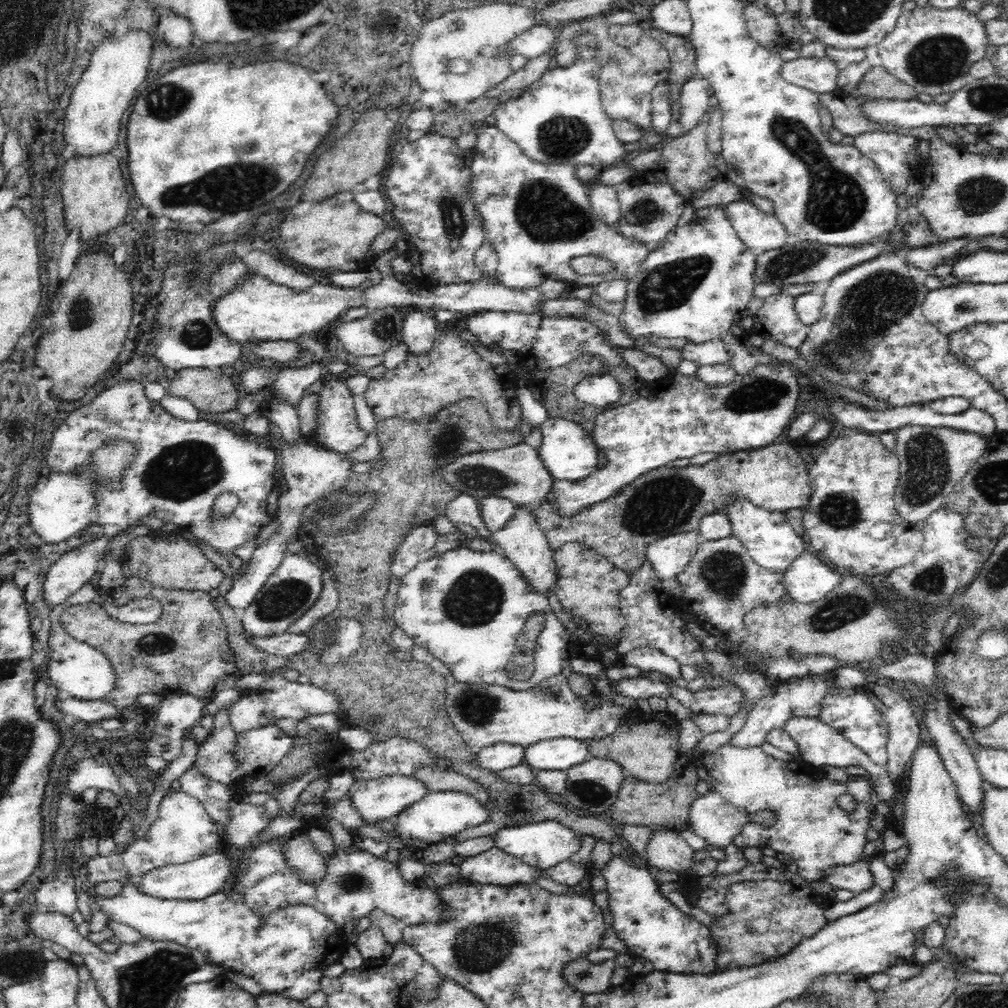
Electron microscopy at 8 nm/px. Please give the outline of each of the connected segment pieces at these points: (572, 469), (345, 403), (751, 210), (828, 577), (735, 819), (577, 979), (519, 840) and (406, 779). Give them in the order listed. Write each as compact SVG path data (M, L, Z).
M548 417L542 426L544 441L538 452L545 468L555 480L580 481L588 478L599 466L599 448L593 434L578 422L564 417Z
M329 378L323 381L322 389L318 392L316 428L309 434L307 440L312 440L320 448L332 450L337 453L346 453L362 446L369 436L358 424L358 414L354 406L355 396L338 378Z
M743 198L728 203L727 216L740 240L756 256L787 245L786 238L789 234L779 218L764 213Z
M805 551L788 565L784 583L791 600L812 602L826 596L841 578L842 574L822 562L820 556Z
M709 790L692 801L688 821L694 834L706 840L711 848L723 849L732 844L748 819L721 794Z
M586 957L576 958L562 967L560 976L570 988L584 995L596 994L604 992L611 985L614 966L614 959L590 962Z
M548 820L519 826L505 826L489 837L492 839L494 847L518 857L527 866L531 866L535 870L551 870L577 852L582 835L576 834L556 820Z
M385 774L375 779L356 779L348 793L352 795L352 801L360 815L368 821L379 821L392 819L396 814L404 812L409 806L420 802L430 791L428 783L414 775Z

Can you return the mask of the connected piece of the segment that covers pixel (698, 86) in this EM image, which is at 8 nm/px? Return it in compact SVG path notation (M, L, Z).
M698 74L687 79L682 89L679 106L681 115L678 122L682 124L682 132L685 133L692 130L700 117L707 112L714 89L710 81Z

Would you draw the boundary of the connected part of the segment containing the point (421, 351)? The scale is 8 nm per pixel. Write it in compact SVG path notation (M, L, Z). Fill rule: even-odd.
M410 308L410 313L404 318L402 335L409 356L424 356L432 350L440 336L437 322L433 314Z

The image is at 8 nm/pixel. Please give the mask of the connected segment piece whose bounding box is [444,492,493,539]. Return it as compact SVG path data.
M460 493L445 506L444 515L452 523L464 523L474 526L478 534L483 538L492 538L493 533L488 529L488 525L482 517L482 505L480 499L470 494Z

